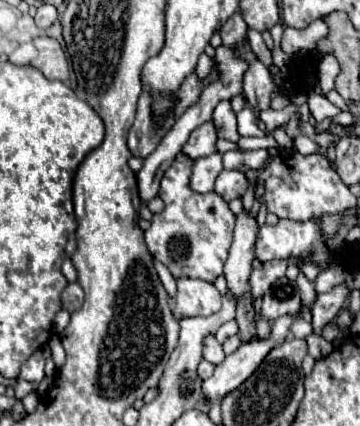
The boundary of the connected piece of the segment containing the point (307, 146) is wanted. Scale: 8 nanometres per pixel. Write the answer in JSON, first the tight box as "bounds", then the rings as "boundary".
{"bounds":[295,136,319,154],"boundary":[[[297,136],[297,138],[295,138],[295,146],[297,146],[297,150],[303,152],[303,154],[319,152],[319,146],[317,146],[311,138],[307,138],[307,136]]]}

